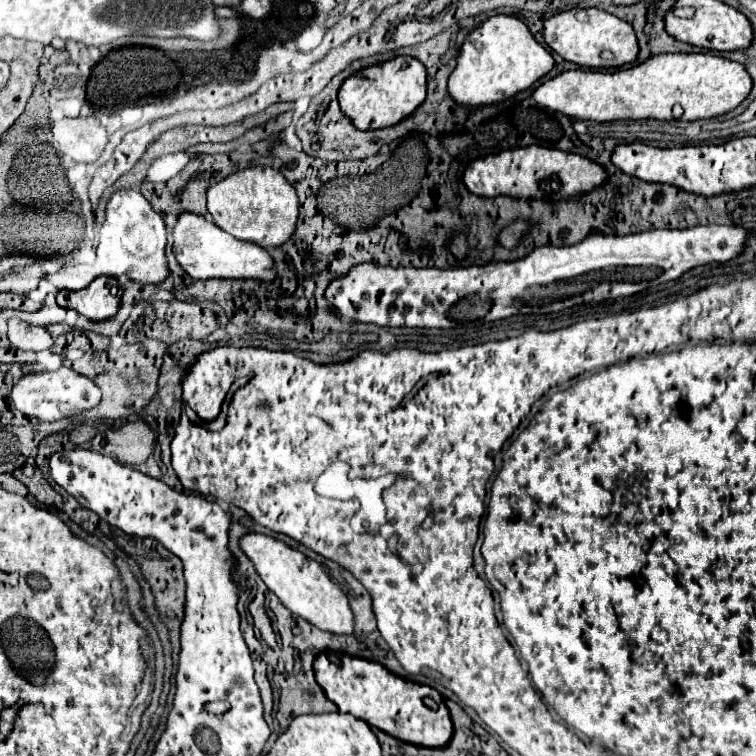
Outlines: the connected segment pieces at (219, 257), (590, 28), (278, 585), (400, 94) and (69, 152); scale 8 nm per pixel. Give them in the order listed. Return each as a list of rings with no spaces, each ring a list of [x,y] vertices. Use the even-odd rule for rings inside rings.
[[[183,212],[173,228],[173,254],[181,268],[195,280],[205,278],[255,278],[271,282],[275,278],[273,260],[267,250],[257,244],[233,240],[233,236],[225,234],[209,216]]]
[[[587,8],[585,14],[587,18],[583,22],[579,22],[573,12],[561,12],[545,20],[543,38],[563,60],[569,60],[585,68],[611,68],[629,64],[637,58],[639,48],[631,24],[597,8]]]
[[[249,532],[249,534],[241,536],[239,546],[247,554],[247,558],[253,562],[257,574],[267,584],[267,588],[293,614],[305,618],[307,622],[311,622],[313,626],[317,626],[319,630],[325,630],[325,632],[333,632],[333,634],[353,632],[353,612],[349,608],[347,596],[343,594],[343,590],[337,584],[333,584],[329,580],[325,570],[315,560],[307,558],[299,550],[287,546],[285,542],[281,542],[273,536],[265,536],[265,534],[257,534],[257,532]]]
[[[397,56],[377,66],[363,68],[347,76],[339,88],[339,104],[343,114],[359,130],[375,130],[393,126],[407,118],[423,100],[427,92],[427,72],[421,62],[409,56]]]
[[[95,116],[65,118],[52,126],[53,146],[67,160],[92,163],[101,156],[107,144],[107,132]]]

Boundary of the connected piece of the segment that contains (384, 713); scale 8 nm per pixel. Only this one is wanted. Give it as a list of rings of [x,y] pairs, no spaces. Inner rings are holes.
[[[321,652],[313,662],[313,672],[317,684],[339,712],[353,714],[371,728],[379,728],[393,738],[427,748],[445,746],[449,736],[453,736],[453,724],[443,696],[431,686],[417,684],[389,672],[379,662],[339,652]],[[331,656],[337,656],[339,664],[331,662]]]

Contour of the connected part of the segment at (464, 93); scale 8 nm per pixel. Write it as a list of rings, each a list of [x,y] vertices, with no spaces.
[[[495,14],[473,28],[465,38],[457,56],[457,66],[449,76],[449,94],[453,94],[459,104],[467,106],[499,102],[527,90],[545,76],[553,64],[551,54],[533,38],[529,28],[517,16]]]

